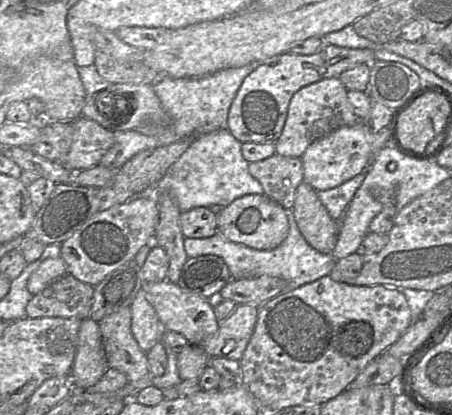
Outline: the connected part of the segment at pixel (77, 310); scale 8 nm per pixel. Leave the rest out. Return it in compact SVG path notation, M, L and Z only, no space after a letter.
M67 272L33 295L26 306L26 316L84 319L90 316L93 294L94 286Z

